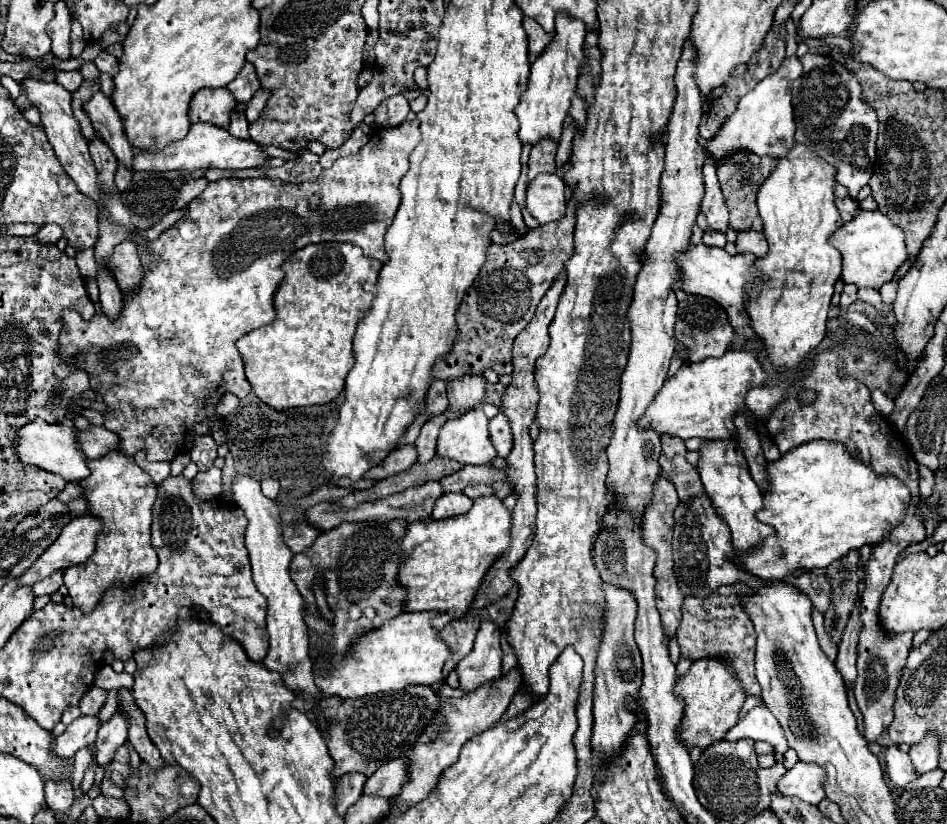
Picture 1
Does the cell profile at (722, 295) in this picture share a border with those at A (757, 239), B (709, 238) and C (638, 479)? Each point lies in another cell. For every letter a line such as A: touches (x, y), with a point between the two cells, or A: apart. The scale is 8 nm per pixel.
A: touches (748, 252)
B: touches (712, 246)
C: touches (679, 261)

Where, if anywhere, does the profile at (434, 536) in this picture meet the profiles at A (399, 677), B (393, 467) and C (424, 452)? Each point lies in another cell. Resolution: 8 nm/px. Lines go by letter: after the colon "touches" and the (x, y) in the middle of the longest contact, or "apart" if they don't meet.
A: touches (432, 619)
B: apart
C: apart

